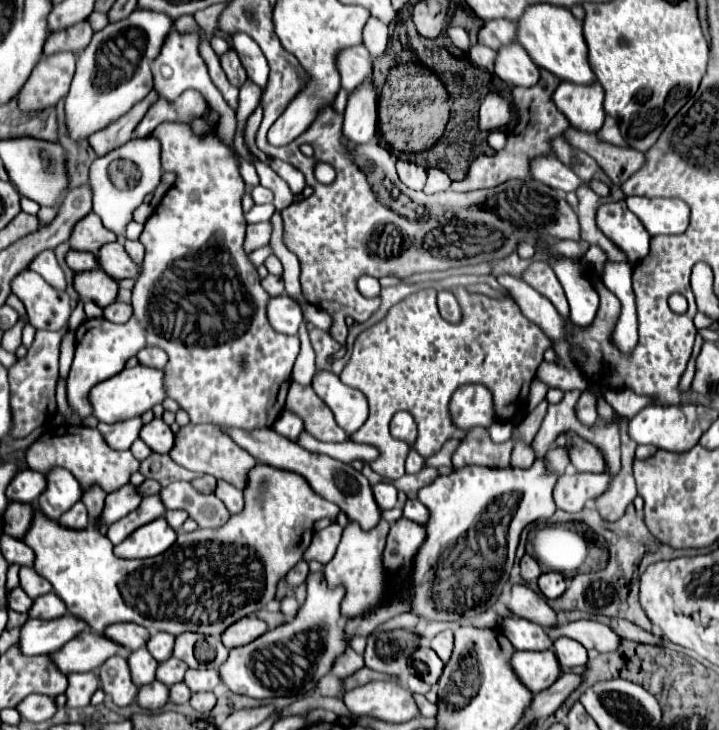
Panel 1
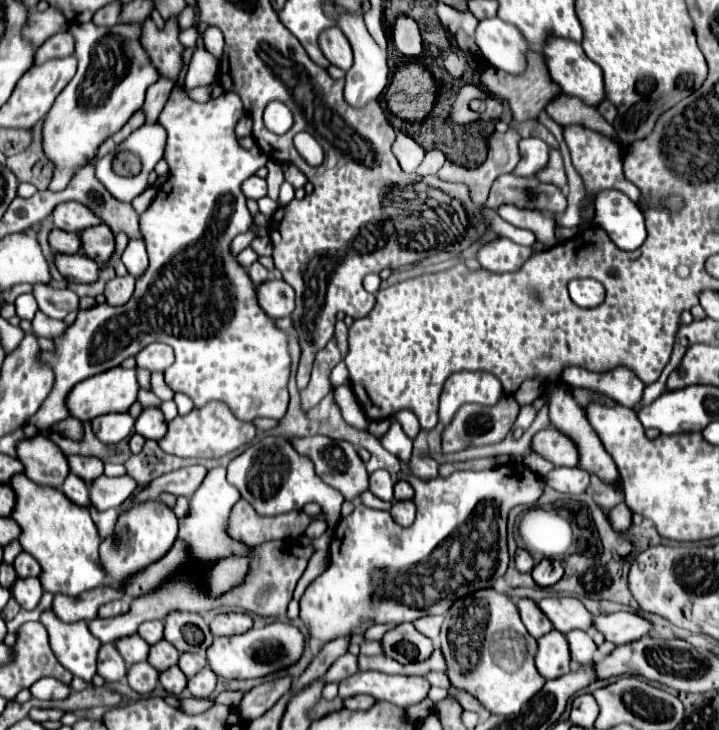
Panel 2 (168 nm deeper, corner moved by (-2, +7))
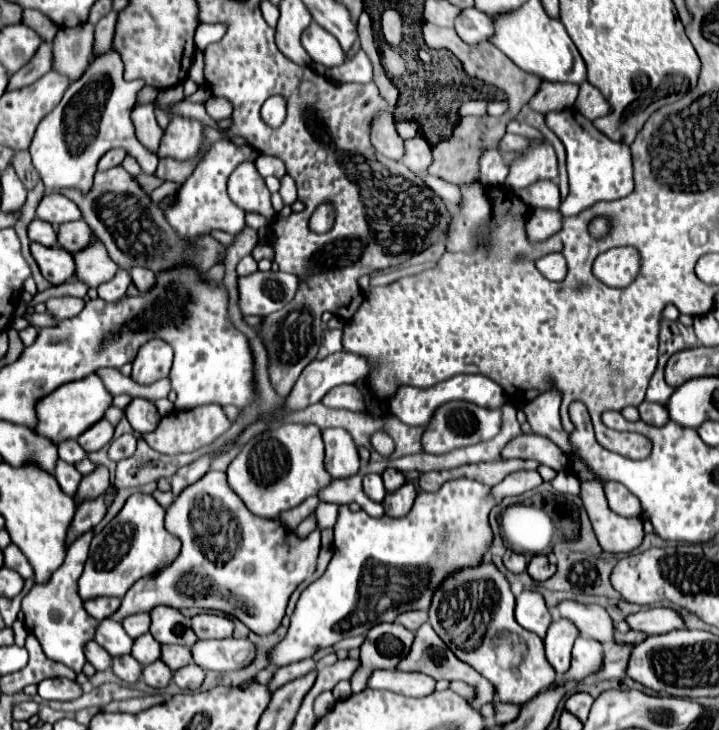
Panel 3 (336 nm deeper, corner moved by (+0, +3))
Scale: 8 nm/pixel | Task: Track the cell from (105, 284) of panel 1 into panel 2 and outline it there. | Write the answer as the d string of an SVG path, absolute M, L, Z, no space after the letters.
M57 254L55 264L57 264L59 272L69 282L77 282L77 284L93 284L93 282L97 282L99 272L101 272L97 262L89 260L87 256L61 256L61 254Z

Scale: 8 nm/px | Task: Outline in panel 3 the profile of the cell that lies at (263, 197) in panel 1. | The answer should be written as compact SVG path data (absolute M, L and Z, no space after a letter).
M241 162L231 172L227 182L229 198L245 212L257 212L265 216L267 222L273 222L277 216L277 212L271 206L271 194L269 194L277 190L279 190L279 180L273 176L263 180L263 176L255 168L255 162Z

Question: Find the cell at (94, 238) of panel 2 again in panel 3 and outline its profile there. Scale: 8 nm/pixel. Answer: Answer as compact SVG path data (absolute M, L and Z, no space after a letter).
M75 220L75 222L65 222L57 230L57 244L65 248L67 252L77 252L79 248L85 248L91 242L91 228L87 226L85 220Z

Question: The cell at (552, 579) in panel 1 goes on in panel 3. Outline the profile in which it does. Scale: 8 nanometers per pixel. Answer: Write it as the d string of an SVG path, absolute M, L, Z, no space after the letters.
M537 554L531 558L529 566L527 566L527 572L529 576L535 580L535 582L543 582L547 580L551 574L555 574L555 566L547 560L547 556L543 554Z

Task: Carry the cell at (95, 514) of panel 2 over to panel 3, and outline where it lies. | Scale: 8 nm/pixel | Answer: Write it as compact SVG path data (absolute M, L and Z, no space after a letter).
M87 532L87 536L81 536L79 540L75 540L75 544L71 544L71 548L67 550L67 556L61 568L53 572L45 584L35 584L29 590L29 594L21 600L21 610L25 614L25 626L39 640L39 644L43 646L43 652L51 660L67 664L77 674L83 670L83 664L85 664L83 646L85 642L93 640L95 628L97 628L97 620L87 616L83 608L83 600L77 594L77 580L83 572L83 564L87 560L91 538L93 538L93 532Z

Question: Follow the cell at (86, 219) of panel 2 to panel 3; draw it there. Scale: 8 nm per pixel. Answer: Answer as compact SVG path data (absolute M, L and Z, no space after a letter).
M47 192L43 194L39 206L37 206L37 218L49 222L53 228L59 228L63 222L79 220L81 212L73 200L59 192Z

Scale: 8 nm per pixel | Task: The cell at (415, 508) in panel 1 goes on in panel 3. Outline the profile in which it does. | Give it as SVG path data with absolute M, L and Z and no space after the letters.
M387 468L387 470L381 474L381 478L383 478L383 484L385 484L385 490L387 490L387 492L393 492L393 490L397 490L397 488L401 488L401 486L405 484L403 472L399 472L399 470L395 470L395 468Z

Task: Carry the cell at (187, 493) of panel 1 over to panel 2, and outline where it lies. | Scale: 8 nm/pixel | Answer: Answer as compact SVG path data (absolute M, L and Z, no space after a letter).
M239 500L231 510L231 520L227 522L227 534L233 540L241 540L249 546L259 546L269 540L299 538L311 518L305 512L289 512L273 518L261 518L253 512L247 500Z

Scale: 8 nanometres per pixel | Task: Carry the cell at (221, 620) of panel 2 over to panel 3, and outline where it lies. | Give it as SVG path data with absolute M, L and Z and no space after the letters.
M201 612L191 618L191 628L197 634L197 638L229 638L233 634L233 622L227 616L207 614Z

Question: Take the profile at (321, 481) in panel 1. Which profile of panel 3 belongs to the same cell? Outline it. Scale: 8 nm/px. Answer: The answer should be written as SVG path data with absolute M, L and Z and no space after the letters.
M327 428L323 430L323 442L325 442L325 470L333 478L347 478L359 472L357 446L347 430Z

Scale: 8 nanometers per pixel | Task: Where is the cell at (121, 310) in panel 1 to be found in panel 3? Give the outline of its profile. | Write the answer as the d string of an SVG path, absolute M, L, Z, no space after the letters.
M119 270L111 280L103 282L97 292L99 292L99 298L107 300L107 302L115 302L115 300L121 300L127 292L127 286L131 284L131 276L127 270Z

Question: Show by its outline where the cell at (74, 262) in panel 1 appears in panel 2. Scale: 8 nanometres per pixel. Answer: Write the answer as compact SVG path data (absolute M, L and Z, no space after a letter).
M53 230L49 236L49 244L59 254L81 254L83 252L79 234L71 234L71 232Z

